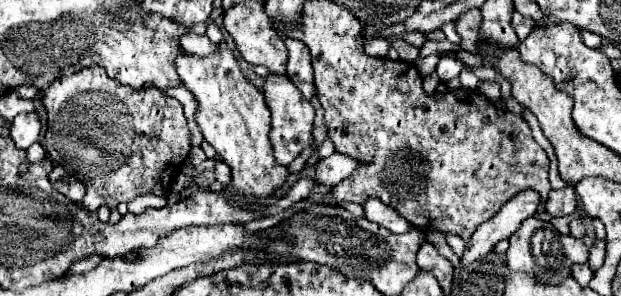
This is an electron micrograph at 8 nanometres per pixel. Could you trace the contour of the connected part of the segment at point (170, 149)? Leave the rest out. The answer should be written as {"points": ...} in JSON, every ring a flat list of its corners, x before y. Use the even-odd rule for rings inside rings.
{"points":[[88,66,72,76,56,78,38,100,44,104,48,114,46,152,56,164,68,168,68,172,86,184,86,196,82,200,84,210,96,212,102,204,116,208,120,202,130,202,140,194,170,194,176,172,190,152,190,130,186,126,184,108,176,98,166,96,156,88,136,92,134,88,112,80,104,68]]}

